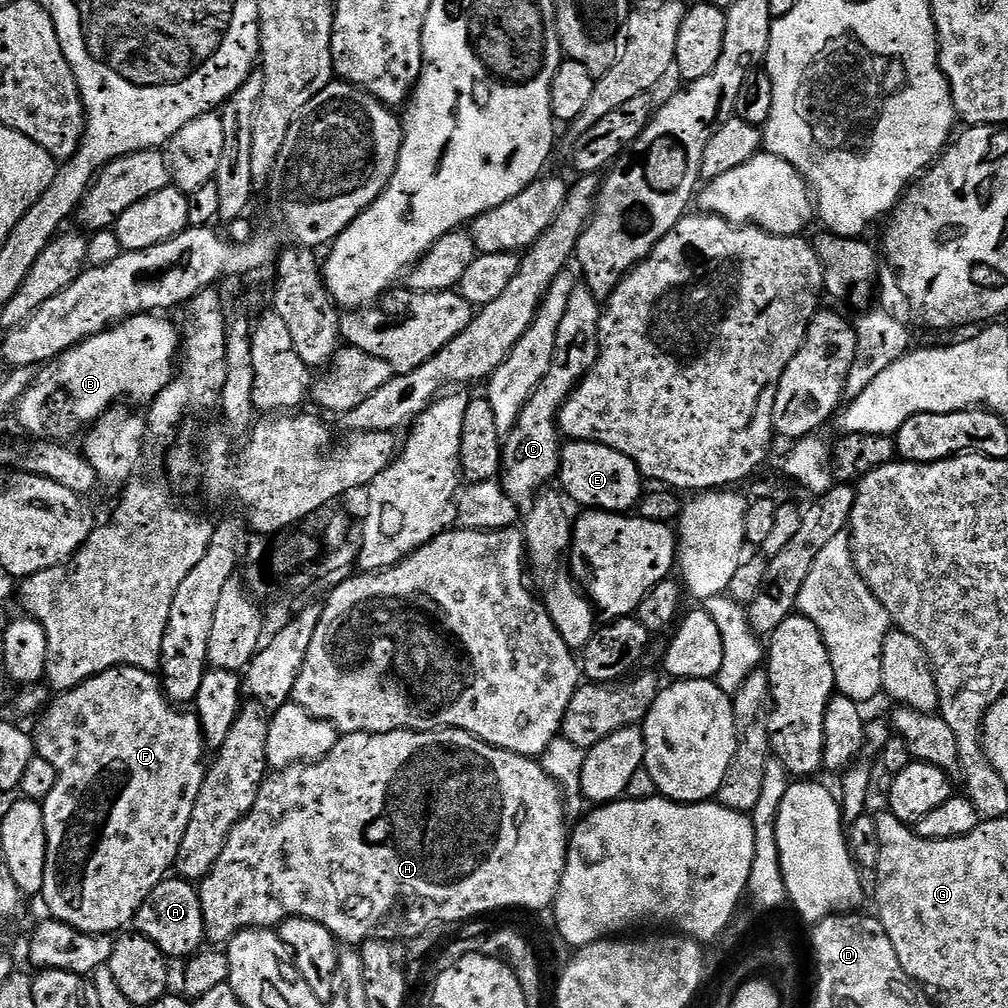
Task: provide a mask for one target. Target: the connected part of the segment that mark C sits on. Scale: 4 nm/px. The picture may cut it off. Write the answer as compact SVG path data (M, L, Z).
M573 288L566 302L566 314L558 326L558 342L550 370L526 402L522 414L518 414L518 422L514 422L510 434L502 440L498 480L513 502L531 501L541 489L551 485L548 484L551 480L553 483L557 479L562 447L558 413L568 401L568 395L600 358L601 315L601 301L596 300L588 288Z

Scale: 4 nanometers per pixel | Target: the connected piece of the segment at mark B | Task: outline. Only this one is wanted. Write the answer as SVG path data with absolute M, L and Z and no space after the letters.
M145 314L130 316L121 324L114 324L107 331L83 340L66 350L43 369L37 380L24 391L14 408L14 418L32 435L32 438L47 438L64 442L80 427L91 426L117 402L133 400L136 404L147 405L158 393L165 391L172 380L172 363L177 363L182 348L182 332L159 315Z

